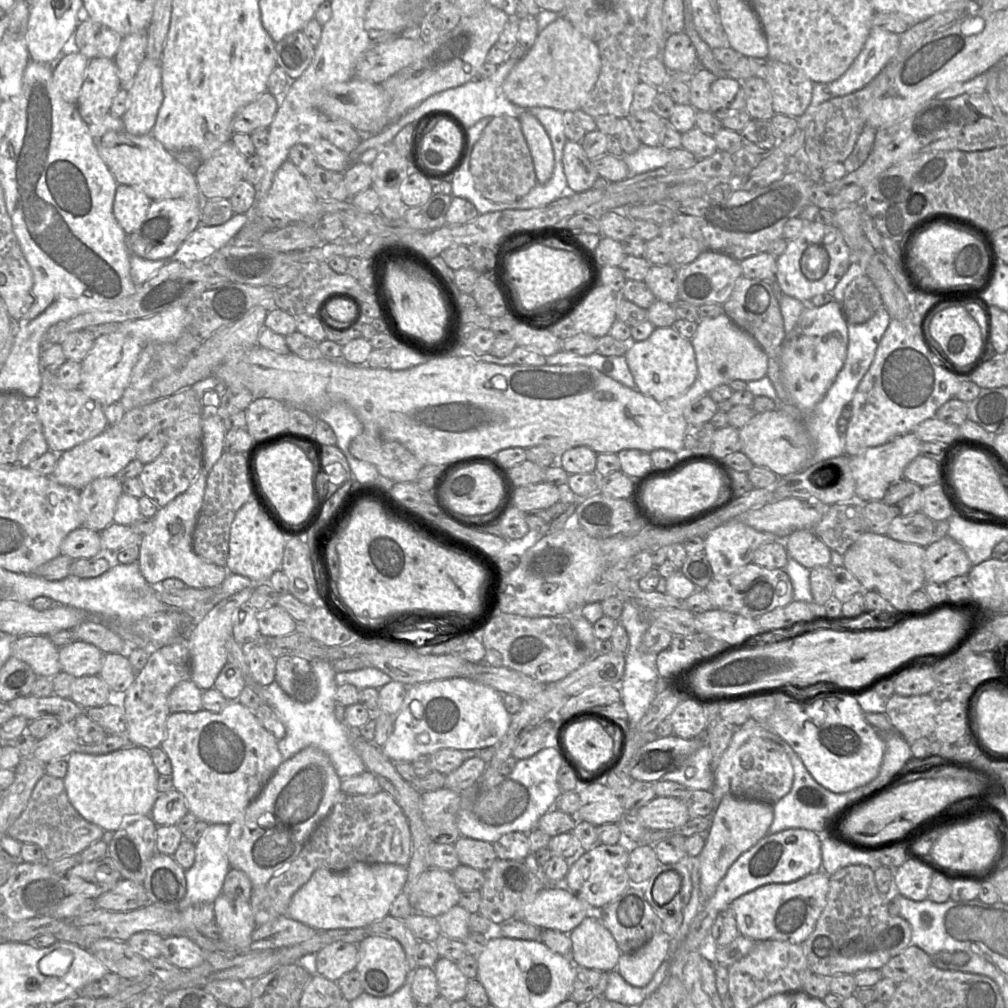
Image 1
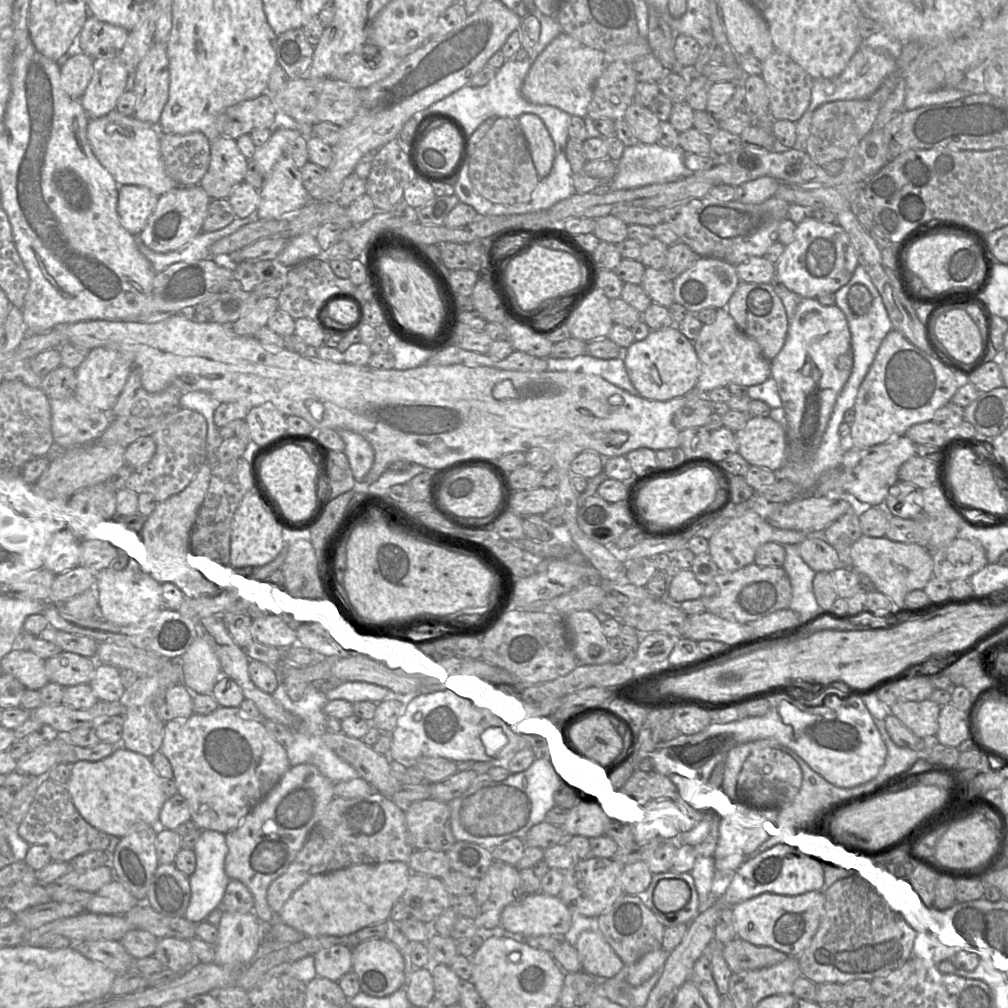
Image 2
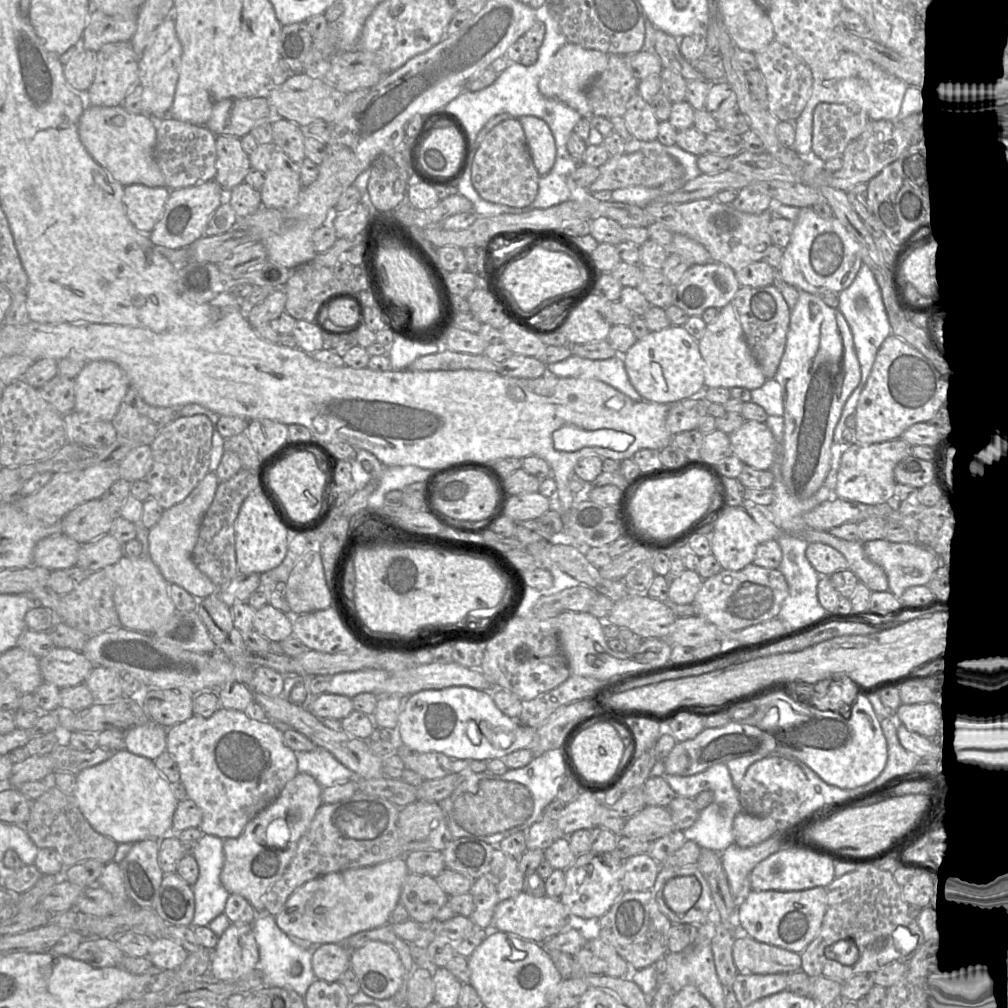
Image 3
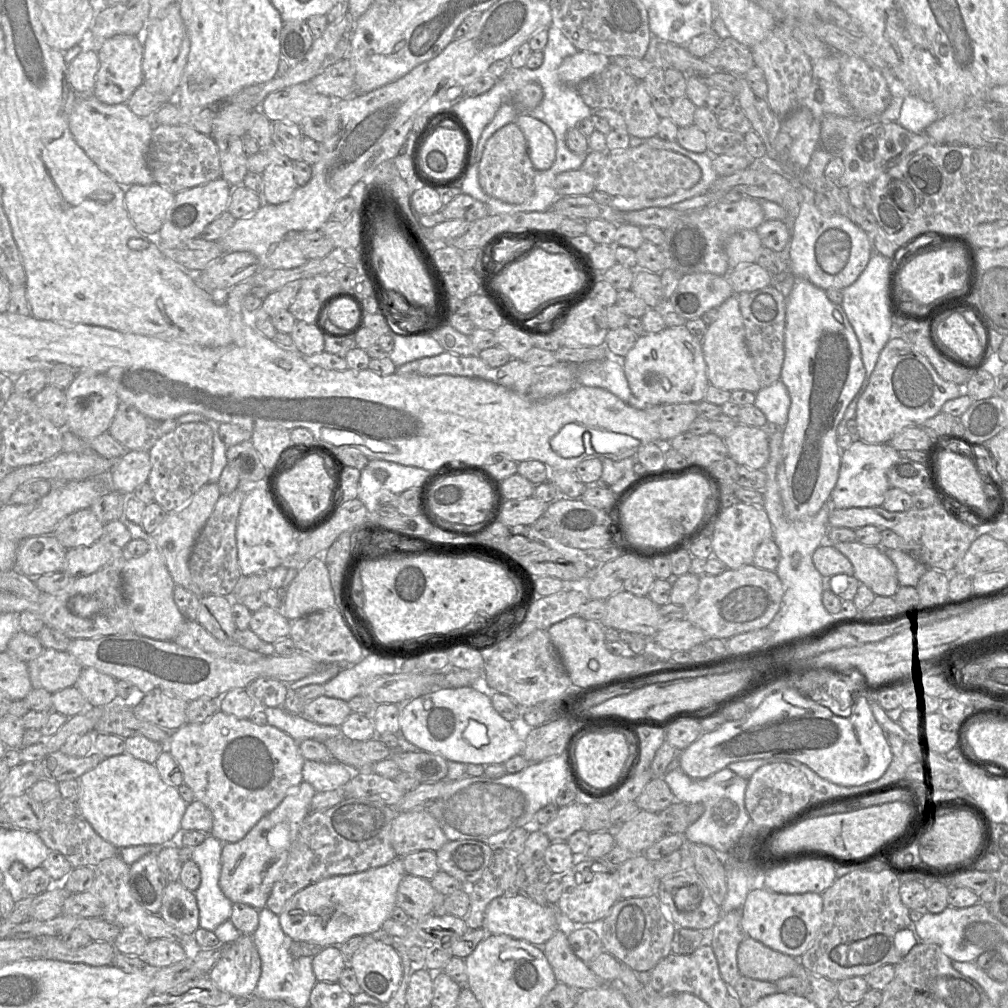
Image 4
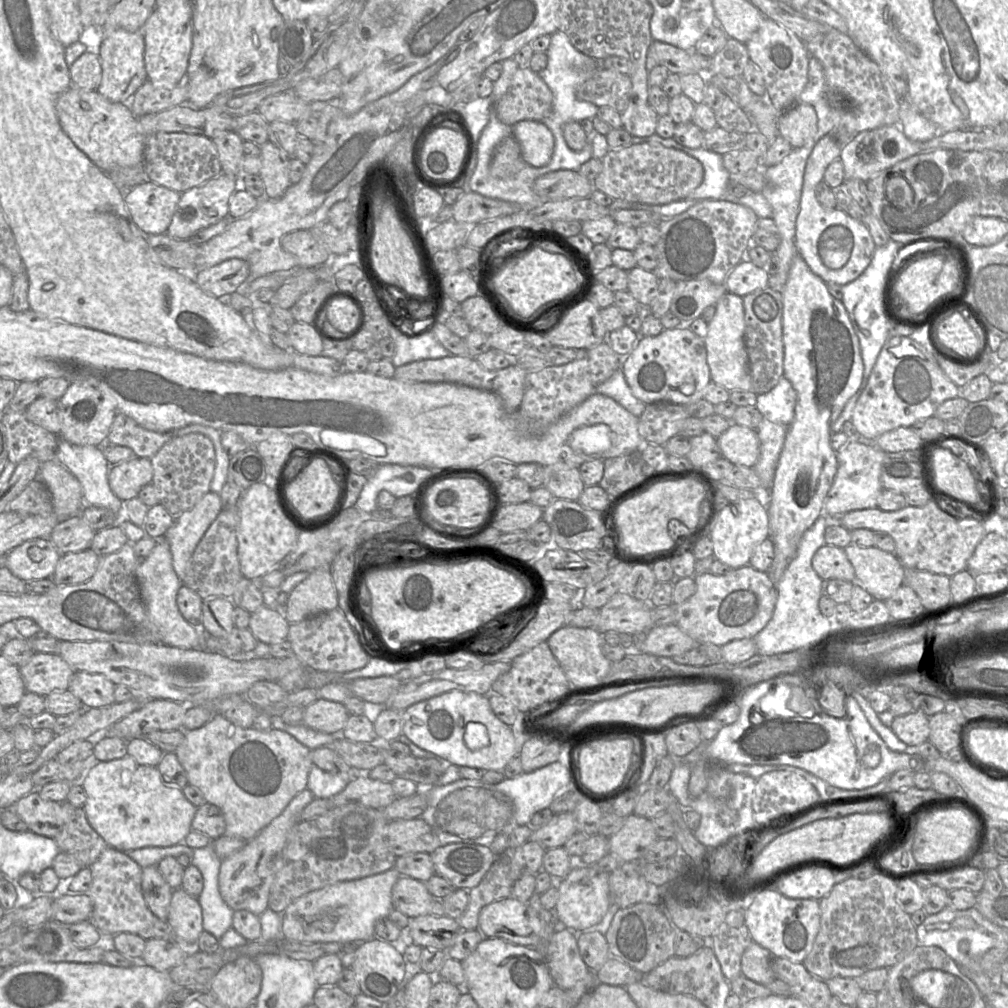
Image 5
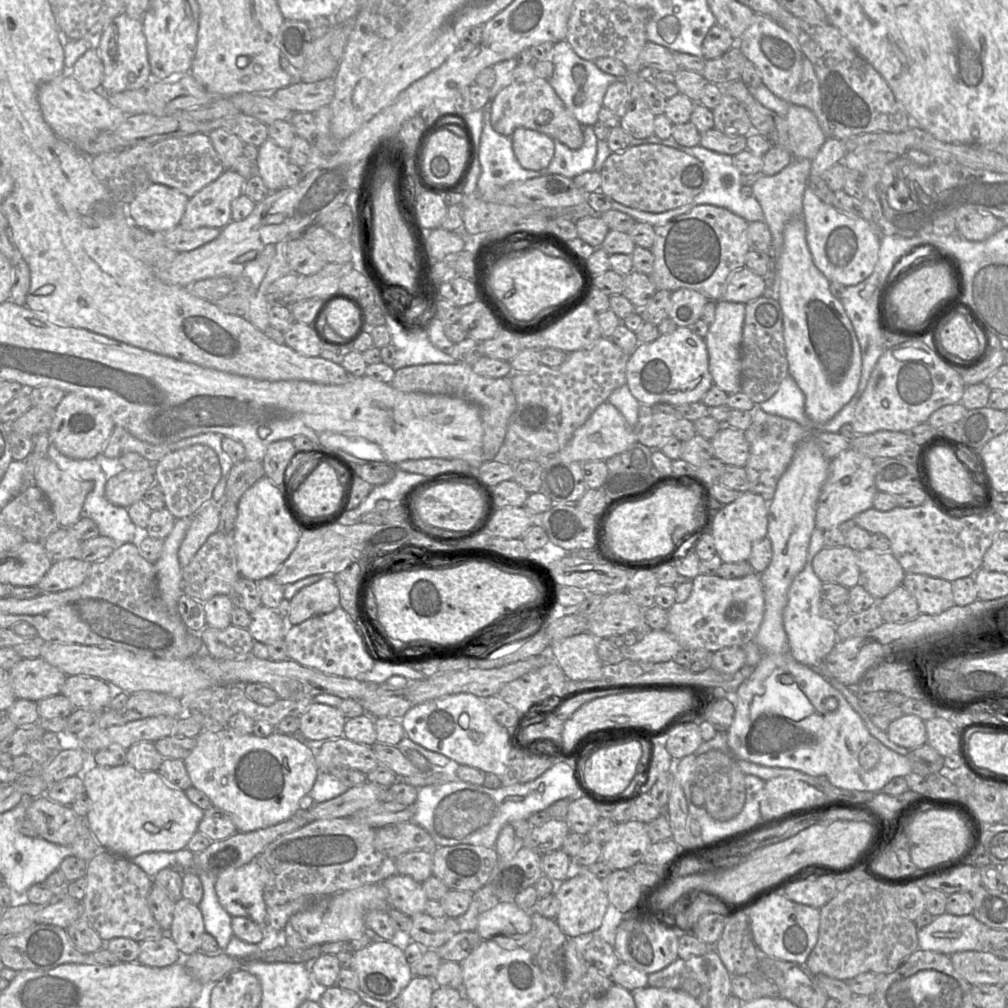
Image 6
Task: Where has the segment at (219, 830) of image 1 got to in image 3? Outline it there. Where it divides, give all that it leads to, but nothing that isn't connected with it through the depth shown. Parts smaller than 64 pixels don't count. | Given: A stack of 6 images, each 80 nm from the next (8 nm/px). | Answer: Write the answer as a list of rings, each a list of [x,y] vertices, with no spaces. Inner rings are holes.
[[[203,834],[197,841],[193,856],[199,867],[199,875],[192,890],[195,896],[195,912],[191,927],[208,926],[209,923],[224,913],[225,905],[230,893],[224,888],[220,880],[224,864],[223,839],[214,835]]]

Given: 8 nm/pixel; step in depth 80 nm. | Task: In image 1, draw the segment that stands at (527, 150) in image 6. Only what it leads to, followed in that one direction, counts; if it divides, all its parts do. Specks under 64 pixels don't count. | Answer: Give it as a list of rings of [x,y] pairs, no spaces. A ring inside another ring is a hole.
[[[524,113],[518,119],[532,157],[537,183],[545,184],[554,170],[554,152],[549,135],[535,116]]]

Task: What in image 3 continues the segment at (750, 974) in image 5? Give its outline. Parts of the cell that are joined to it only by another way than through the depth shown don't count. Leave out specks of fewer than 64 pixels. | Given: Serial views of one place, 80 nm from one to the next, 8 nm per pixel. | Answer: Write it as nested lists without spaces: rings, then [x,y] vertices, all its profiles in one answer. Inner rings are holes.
[[[743,932],[733,944],[732,957],[740,974],[764,975],[801,970],[800,954],[758,942]]]

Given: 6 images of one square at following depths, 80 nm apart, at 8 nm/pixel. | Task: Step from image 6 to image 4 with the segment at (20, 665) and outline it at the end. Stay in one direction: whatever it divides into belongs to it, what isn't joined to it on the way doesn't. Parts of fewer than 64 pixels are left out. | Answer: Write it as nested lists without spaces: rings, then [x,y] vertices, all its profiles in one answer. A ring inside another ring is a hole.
[[[45,649],[27,664],[32,687],[51,694],[74,686],[83,669],[70,653],[55,649]]]

